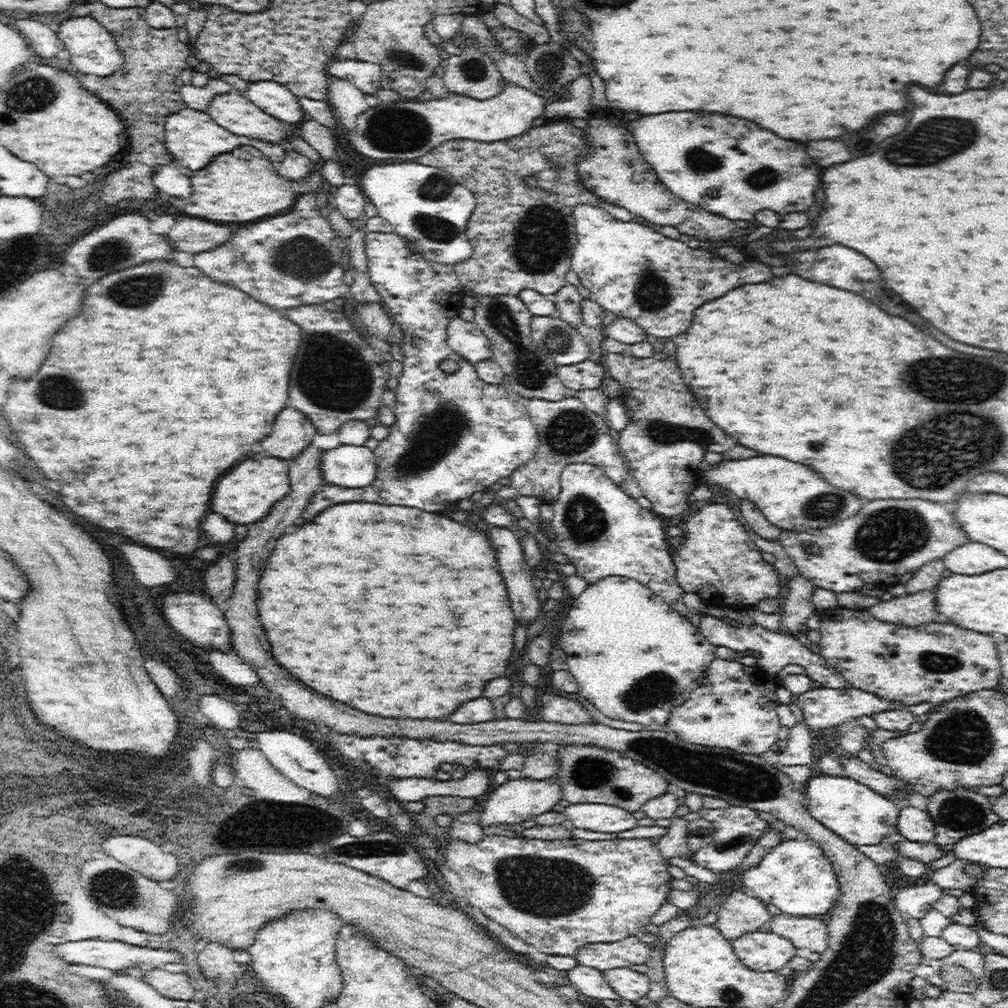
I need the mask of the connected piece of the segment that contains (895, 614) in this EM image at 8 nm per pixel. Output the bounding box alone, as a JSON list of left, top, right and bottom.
[867,590,942,626]

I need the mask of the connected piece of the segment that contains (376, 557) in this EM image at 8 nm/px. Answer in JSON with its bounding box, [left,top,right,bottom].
[258,502,516,718]

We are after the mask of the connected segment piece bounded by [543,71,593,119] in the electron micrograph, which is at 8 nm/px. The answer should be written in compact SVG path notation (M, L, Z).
M584 71L582 76L569 82L565 89L565 96L551 100L545 107L544 119L555 117L583 118L589 117L593 110L590 99L592 98L592 85L590 77Z

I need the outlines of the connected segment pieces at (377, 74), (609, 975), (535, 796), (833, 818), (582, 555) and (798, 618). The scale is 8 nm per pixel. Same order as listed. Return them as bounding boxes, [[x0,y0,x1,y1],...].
[[327,59,381,95],[602,967,650,1002],[479,777,562,828],[805,774,903,845],[550,462,689,615],[780,574,819,636]]

